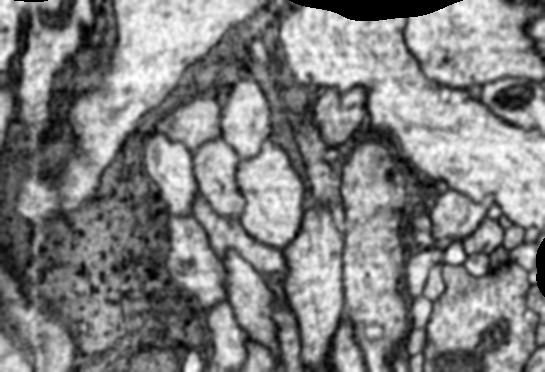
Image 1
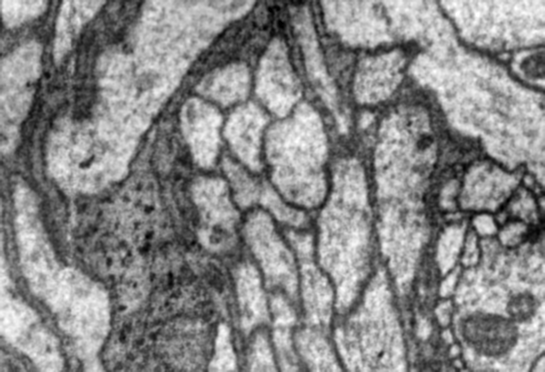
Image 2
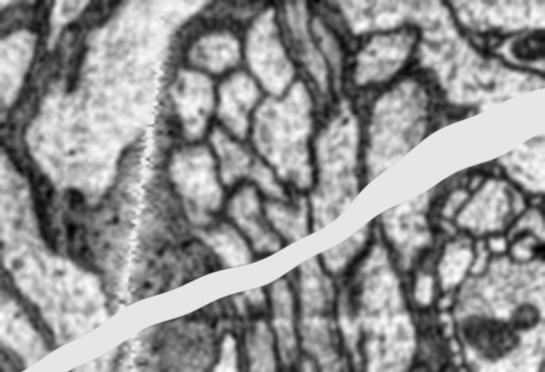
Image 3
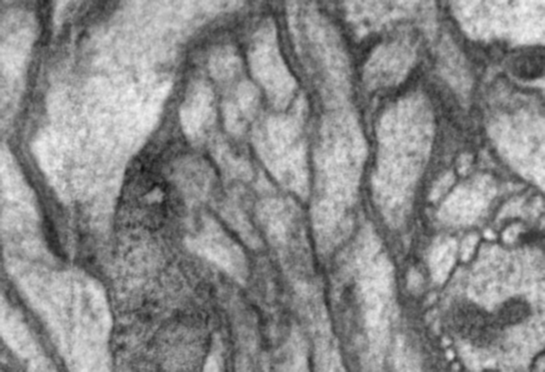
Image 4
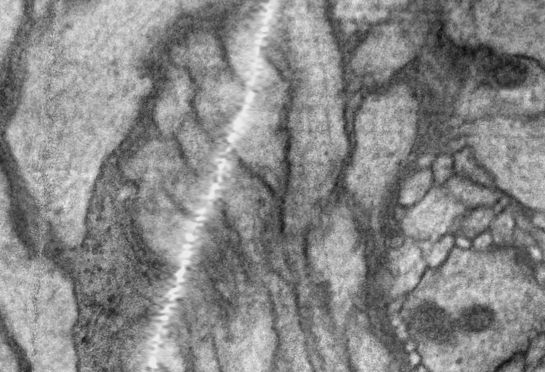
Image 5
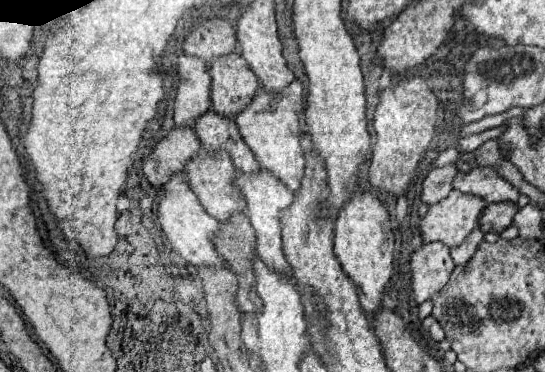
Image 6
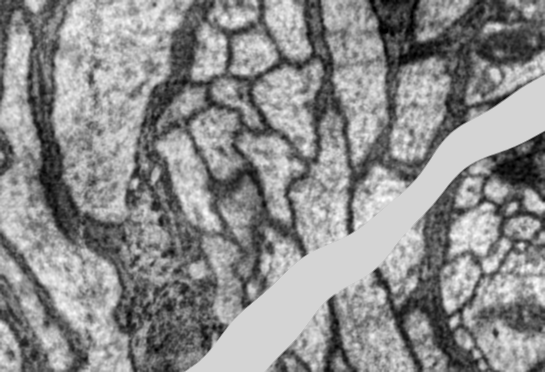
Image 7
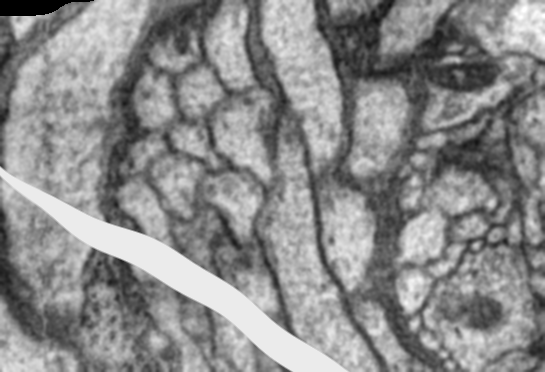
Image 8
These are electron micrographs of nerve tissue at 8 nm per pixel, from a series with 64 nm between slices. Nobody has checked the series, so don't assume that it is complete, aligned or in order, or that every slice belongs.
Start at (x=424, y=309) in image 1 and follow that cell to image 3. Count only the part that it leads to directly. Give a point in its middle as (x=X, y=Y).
(x=447, y=301)

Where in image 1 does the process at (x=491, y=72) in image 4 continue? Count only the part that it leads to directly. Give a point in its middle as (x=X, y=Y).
(x=522, y=102)

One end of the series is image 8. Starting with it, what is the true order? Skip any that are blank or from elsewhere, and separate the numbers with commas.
8, 7, 6, 5, 4, 3, 2, 1

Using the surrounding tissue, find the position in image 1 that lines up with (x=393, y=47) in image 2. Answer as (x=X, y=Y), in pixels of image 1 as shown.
(x=358, y=80)

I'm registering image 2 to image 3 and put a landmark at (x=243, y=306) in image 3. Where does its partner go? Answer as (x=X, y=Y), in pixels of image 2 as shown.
(x=236, y=299)

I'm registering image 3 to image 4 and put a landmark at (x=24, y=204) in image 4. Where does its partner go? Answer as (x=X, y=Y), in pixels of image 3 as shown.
(x=14, y=191)

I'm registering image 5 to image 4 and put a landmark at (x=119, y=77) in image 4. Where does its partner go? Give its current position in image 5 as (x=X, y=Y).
(x=100, y=71)

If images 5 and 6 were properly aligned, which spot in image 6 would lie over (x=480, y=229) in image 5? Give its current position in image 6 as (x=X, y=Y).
(x=507, y=222)

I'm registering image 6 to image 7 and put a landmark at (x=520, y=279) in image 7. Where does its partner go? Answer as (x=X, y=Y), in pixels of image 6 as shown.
(x=491, y=272)

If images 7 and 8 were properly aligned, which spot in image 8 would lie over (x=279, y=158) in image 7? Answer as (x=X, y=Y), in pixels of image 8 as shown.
(x=249, y=201)

